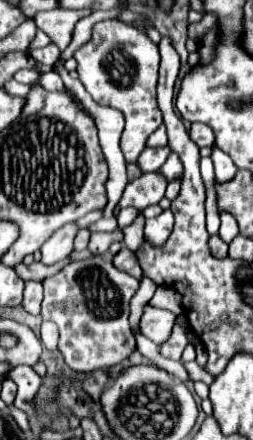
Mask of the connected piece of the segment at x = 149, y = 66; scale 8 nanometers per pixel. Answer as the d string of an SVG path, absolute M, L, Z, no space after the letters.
M101 21L93 27L93 37L73 55L77 59L77 73L89 95L107 107L121 109L125 115L125 131L121 137L121 149L127 163L135 163L145 149L147 137L163 125L161 111L157 107L157 71L159 49L145 35L121 21Z

